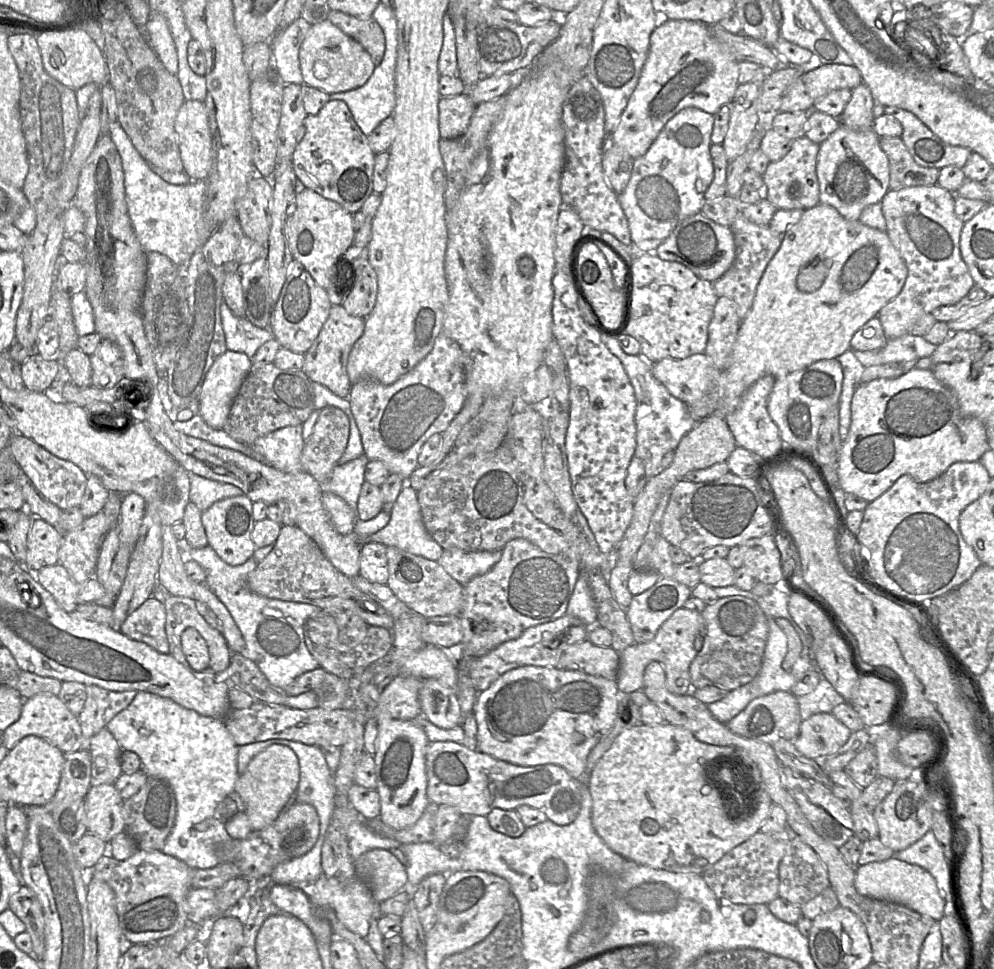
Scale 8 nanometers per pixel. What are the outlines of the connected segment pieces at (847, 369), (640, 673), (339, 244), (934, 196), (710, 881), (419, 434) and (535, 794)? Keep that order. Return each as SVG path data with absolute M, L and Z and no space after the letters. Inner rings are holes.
M848 350L837 358L843 370L842 391L839 399L839 433L842 439L842 444L843 444L843 441L846 441L849 434L849 429L851 424L851 401L852 401L854 392L857 386L859 385L859 380L861 378L861 375L864 369L866 368L855 357L853 352L854 352L853 350Z
M680 608L659 628L653 640L635 643L620 653L620 665L617 687L621 695L630 695L642 691L646 666L651 662L660 663L666 676L666 688L675 695L686 695L691 692L689 667L702 648L705 637L705 622L701 613Z
M305 188L295 195L288 208L285 235L293 258L305 267L319 286L328 289L334 283L337 264L343 265L341 256L353 245L353 214L337 202Z
M936 184L889 190L881 201L882 213L886 221L885 232L908 269L901 292L878 313L884 334L888 339L909 334L911 328L923 316L932 314L938 307L958 303L976 285L960 252L960 236L964 222L955 214L955 196L955 193Z
M789 829L777 833L757 832L704 872L703 879L719 899L733 904L768 905L778 897L779 864L788 849L792 833Z
M442 331L436 337L432 350L409 372L400 377L394 383L390 385L381 384L372 379L362 379L352 384L350 393L348 395L350 402L351 412L355 418L356 425L358 427L361 442L365 456L369 460L380 460L384 463L386 468L390 473L399 475L403 480L407 482L407 479L412 474L412 472L418 467L418 455L422 445L425 441L435 433L443 433L449 426L450 422L455 418L455 416L461 411L464 403L467 399L466 385L465 385L465 374L462 364L462 354L459 345L446 336Z
M451 741L430 742L426 750L427 796L435 805L451 805L462 815L487 816L493 809L516 810L527 805L543 812L547 819L557 825L572 823L581 807L584 779L573 778L564 768L555 764L517 766Z

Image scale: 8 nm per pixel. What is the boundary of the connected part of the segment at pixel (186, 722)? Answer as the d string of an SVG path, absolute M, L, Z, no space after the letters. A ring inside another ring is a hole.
M139 691L130 705L118 713L106 727L115 737L123 750L136 753L141 759L141 770L147 777L166 780L174 789L176 796L176 818L167 837L162 852L173 856L192 869L209 869L220 864L219 847L232 838L225 830L225 823L214 818L217 805L235 789L238 779L238 745L224 725L223 720L200 715L184 708L173 700L159 695ZM211 819L211 825L205 832L196 830L196 824Z

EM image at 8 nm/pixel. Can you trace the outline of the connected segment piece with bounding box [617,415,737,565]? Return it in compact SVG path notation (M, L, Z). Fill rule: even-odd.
M710 415L701 421L697 421L695 426L680 440L672 463L661 473L649 478L635 500L632 520L617 547L617 563L632 565L647 533L652 529L651 518L665 493L669 493L679 481L685 479L689 472L705 469L716 463L726 462L736 447L735 438L725 421L725 417Z

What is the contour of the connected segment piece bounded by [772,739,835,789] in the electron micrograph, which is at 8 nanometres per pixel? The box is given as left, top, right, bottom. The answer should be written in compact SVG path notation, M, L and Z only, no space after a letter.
M779 739L772 748L781 765L790 768L797 775L815 780L830 789L835 785L821 766L815 760L802 755L792 741Z

